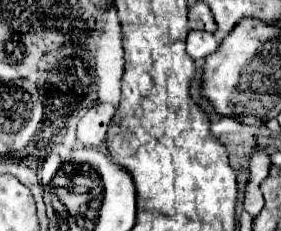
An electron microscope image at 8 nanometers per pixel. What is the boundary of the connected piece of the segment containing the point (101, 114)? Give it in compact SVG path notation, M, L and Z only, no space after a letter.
M97 104L77 124L77 138L85 148L99 148L107 138L107 126L115 114L115 106Z

